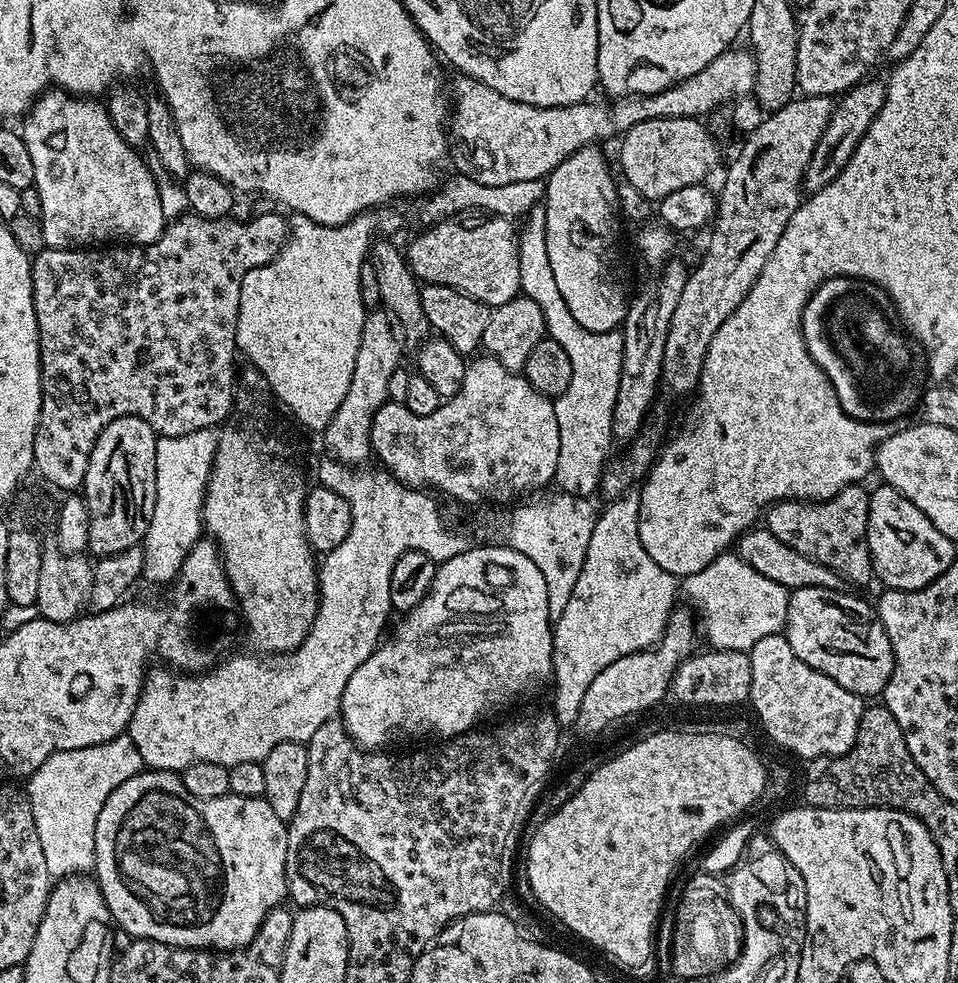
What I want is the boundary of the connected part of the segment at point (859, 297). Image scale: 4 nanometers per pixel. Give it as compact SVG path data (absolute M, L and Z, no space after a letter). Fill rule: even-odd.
M835 276L835 277L834 277L834 278L830 278L830 279L829 279L829 280L825 280L825 281L824 281L824 283L823 283L823 284L819 284L819 286L818 286L818 287L816 287L816 293L815 293L815 294L814 294L814 295L813 295L813 296L812 296L812 297L810 297L810 298L809 298L809 300L808 300L808 301L807 301L807 302L806 302L806 306L805 306L805 307L804 307L804 313L803 313L803 314L802 314L802 334L803 334L803 335L804 335L804 341L805 341L805 342L806 342L806 346L807 346L807 347L808 347L808 349L809 349L809 350L810 350L810 358L814 358L814 362L818 362L818 366L819 366L819 367L820 367L820 368L821 368L821 370L823 370L823 372L825 372L825 374L827 374L827 376L828 376L828 377L829 377L829 378L830 378L830 382L831 382L831 383L832 383L832 385L833 385L833 386L834 386L834 390L835 390L835 391L836 391L836 397L837 397L837 398L838 398L838 402L839 402L839 403L840 403L840 405L841 405L841 406L842 406L842 410L846 410L846 414L847 414L847 415L848 415L848 416L852 416L852 417L854 417L854 418L855 418L855 419L856 419L856 420L867 420L867 421L868 421L868 423L870 423L870 424L883 424L883 423L885 423L885 422L893 422L893 421L892 421L892 420L896 420L896 419L898 419L898 418L899 418L899 416L900 416L900 412L908 412L908 411L910 411L910 410L911 410L911 408L912 408L912 407L914 407L914 406L915 406L915 404L916 404L916 407L917 407L917 405L919 405L919 404L920 404L920 403L921 403L921 400L922 400L922 397L923 397L923 395L924 395L924 393L925 393L925 391L926 391L926 383L925 383L925 384L924 384L924 380L925 380L925 381L926 381L926 360L925 360L925 357L924 357L924 356L923 356L923 355L921 355L921 353L920 353L920 352L919 352L919 351L917 351L917 349L916 349L916 348L915 348L915 347L914 347L914 344L913 344L913 341L912 341L912 340L911 340L911 339L909 339L909 337L908 337L908 336L907 336L907 335L906 335L906 332L905 332L905 329L904 329L904 328L903 328L903 327L902 327L902 324L901 324L901 321L900 321L900 320L899 320L899 319L898 319L898 313L897 313L897 311L896 311L896 309L895 309L895 307L894 307L894 305L893 305L893 302L892 302L892 300L891 300L891 299L890 299L890 297L889 297L889 296L888 296L888 293L887 293L887 292L884 292L884 291L883 291L883 290L882 290L882 289L881 289L881 288L880 288L880 287L878 287L878 286L877 286L877 285L876 285L876 284L869 284L869 283L868 283L868 281L866 281L866 280L856 280L856 279L854 279L854 277L852 277L852 276ZM900 384L901 384L901 386L902 386L902 387L904 387L904 393L902 393L902 394L901 394L901 396L900 396L900 401L898 401L898 402L897 402L897 404L896 404L896 395L898 395L898 394L899 394L899 392L900 392Z

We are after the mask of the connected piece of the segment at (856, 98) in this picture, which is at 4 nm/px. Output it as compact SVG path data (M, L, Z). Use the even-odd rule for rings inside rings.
M872 79L861 80L835 101L826 130L822 130L822 138L804 171L802 188L805 193L811 194L822 190L822 186L830 186L830 182L838 178L846 162L850 162L850 154L854 154L858 142L866 134L870 122L874 122L878 110L882 110L884 100L888 96L888 89L883 79Z

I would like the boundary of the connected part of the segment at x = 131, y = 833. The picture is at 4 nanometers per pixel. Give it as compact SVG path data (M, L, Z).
M145 770L140 772L134 778L130 778L126 782L122 782L122 786L118 786L114 790L114 794L110 794L110 798L106 798L106 806L102 806L102 814L98 814L98 822L94 826L94 854L96 855L96 867L94 869L94 879L100 885L100 893L104 896L106 906L110 910L112 920L118 925L122 931L126 931L129 937L138 940L153 940L154 942L162 942L169 944L175 948L199 948L201 950L215 950L217 952L233 952L236 948L244 948L258 934L258 930L264 924L266 914L270 914L274 909L281 907L285 903L288 896L288 879L286 878L286 850L288 849L288 826L282 819L278 818L278 814L274 814L274 810L270 810L268 801L261 797L240 797L233 794L223 796L222 798L210 798L203 800L202 798L194 798L194 794L190 794L190 790L186 790L183 779L175 772L158 772L155 770Z

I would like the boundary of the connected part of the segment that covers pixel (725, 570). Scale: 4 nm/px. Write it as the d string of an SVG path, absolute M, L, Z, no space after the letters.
M735 554L722 555L714 562L710 562L706 570L698 570L698 574L683 577L682 592L683 595L684 592L688 595L687 603L698 613L702 621L703 635L704 632L708 635L708 640L712 643L709 645L713 649L748 652L758 642L762 642L762 638L781 635L788 623L790 589L774 582L774 578L766 578L766 574L758 574L754 566L750 566L741 556Z

